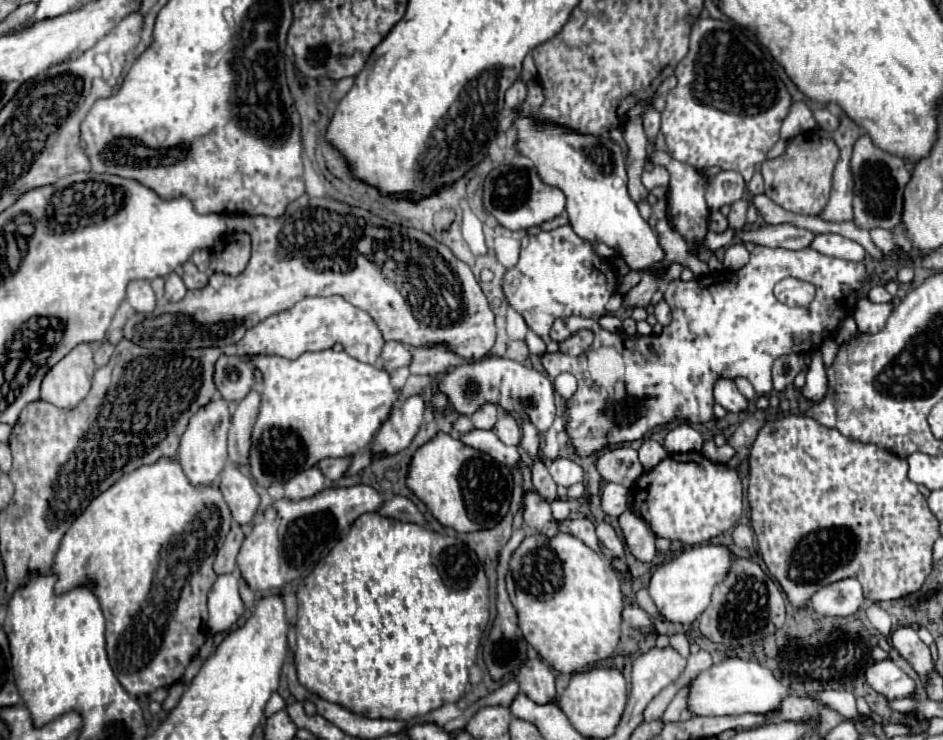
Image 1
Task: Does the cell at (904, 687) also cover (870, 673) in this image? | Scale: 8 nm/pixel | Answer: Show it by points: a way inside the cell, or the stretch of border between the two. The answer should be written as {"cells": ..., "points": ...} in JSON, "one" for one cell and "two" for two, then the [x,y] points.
{"cells":"one","points":[[886,689]]}

